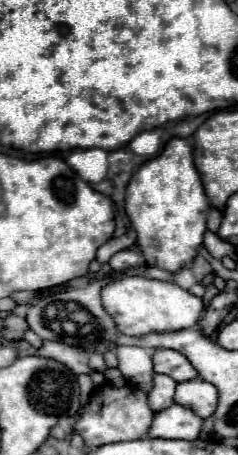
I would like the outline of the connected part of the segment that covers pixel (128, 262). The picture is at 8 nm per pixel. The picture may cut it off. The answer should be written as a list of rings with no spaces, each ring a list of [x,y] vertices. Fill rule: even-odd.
[[[120,251],[120,253],[116,253],[110,261],[110,267],[112,267],[112,271],[116,271],[116,273],[122,273],[122,271],[126,271],[126,269],[132,269],[132,267],[138,267],[140,263],[142,263],[142,255],[138,253],[138,251]]]

